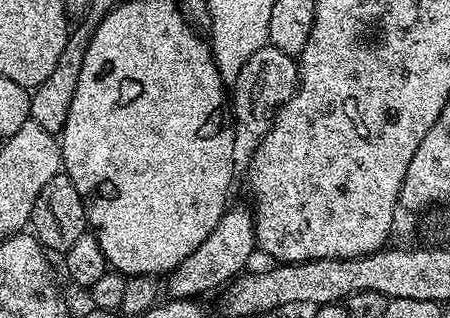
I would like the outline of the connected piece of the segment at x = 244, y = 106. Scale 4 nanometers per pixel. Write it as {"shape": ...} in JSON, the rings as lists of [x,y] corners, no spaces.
{"shape":[[[266,43],[263,48],[256,50],[256,54],[252,54],[252,58],[248,58],[248,62],[244,62],[240,74],[236,74],[236,82],[232,86],[232,116],[237,127],[247,128],[254,138],[262,137],[270,129],[274,115],[284,106],[284,102],[288,102],[288,98],[292,98],[297,88],[297,59]]]}

